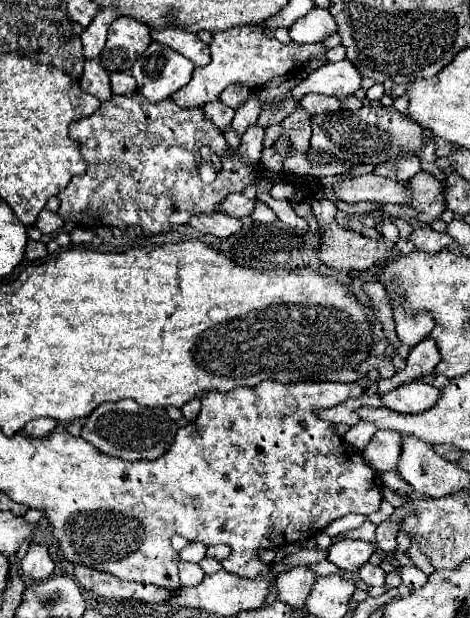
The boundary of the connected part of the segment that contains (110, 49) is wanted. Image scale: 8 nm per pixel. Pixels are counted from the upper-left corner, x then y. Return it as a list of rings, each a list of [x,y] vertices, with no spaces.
[[[128,16],[116,18],[110,24],[106,46],[100,52],[100,64],[108,72],[130,72],[150,42],[150,28],[146,24]]]

